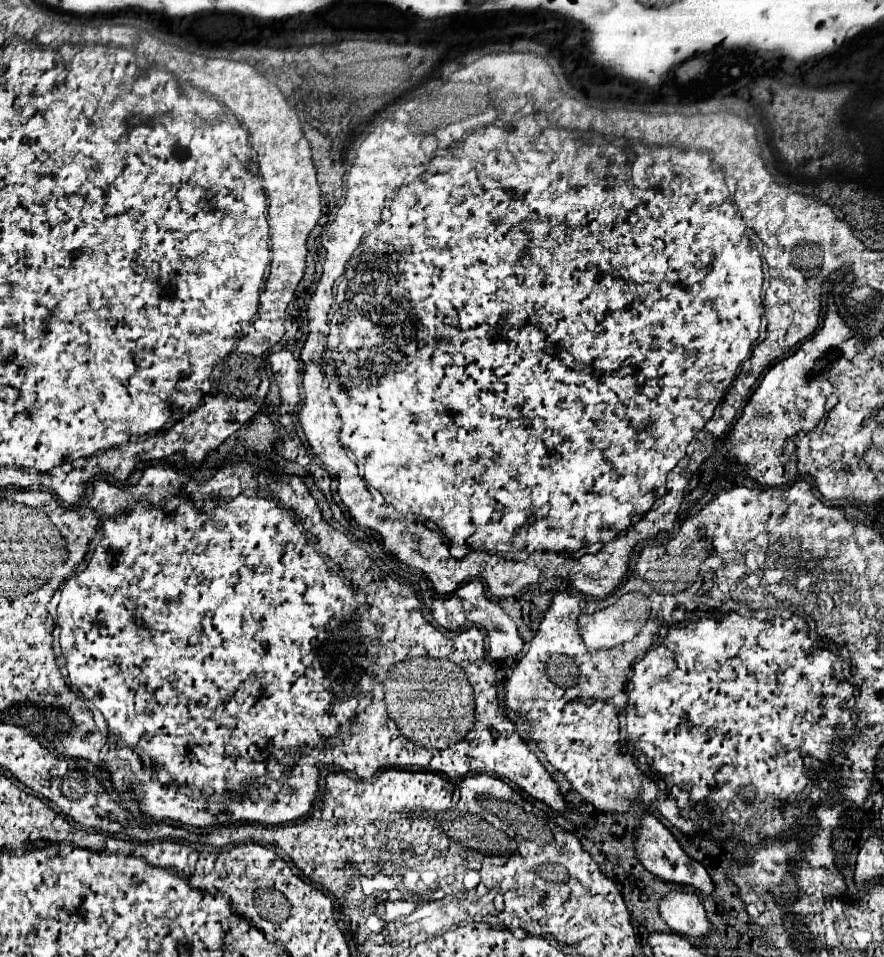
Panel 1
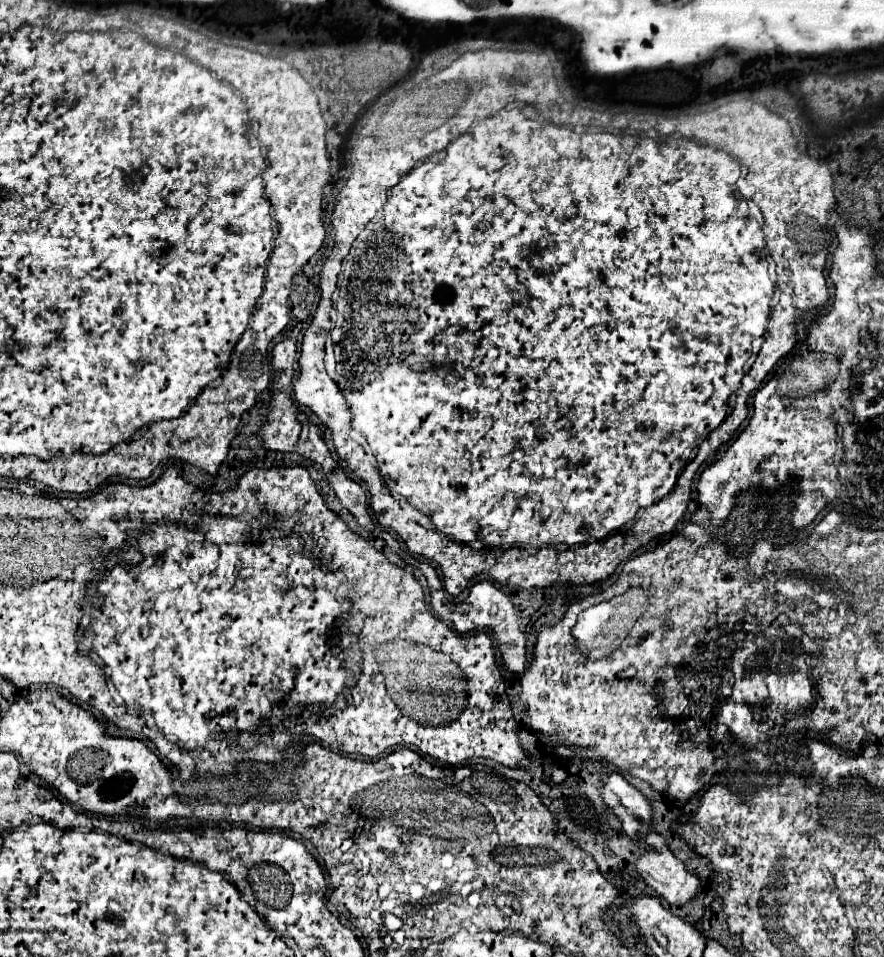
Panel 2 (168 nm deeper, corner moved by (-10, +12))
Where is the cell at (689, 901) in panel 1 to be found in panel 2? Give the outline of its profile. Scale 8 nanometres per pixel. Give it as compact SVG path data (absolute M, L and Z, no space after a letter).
M649 832L647 842L655 848L655 852L643 852L635 868L649 884L649 888L667 904L685 906L701 890L701 880L691 874L679 858L671 854L661 834Z

